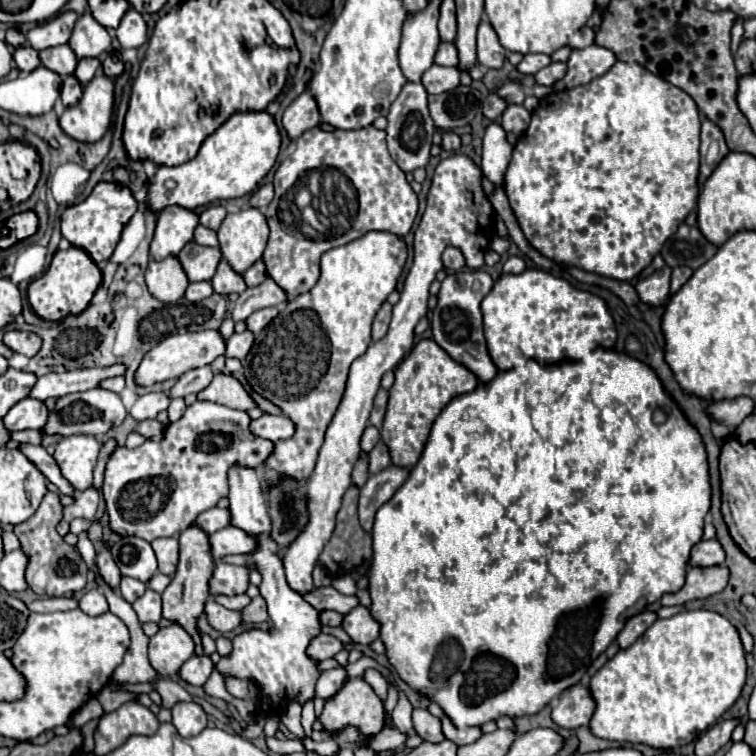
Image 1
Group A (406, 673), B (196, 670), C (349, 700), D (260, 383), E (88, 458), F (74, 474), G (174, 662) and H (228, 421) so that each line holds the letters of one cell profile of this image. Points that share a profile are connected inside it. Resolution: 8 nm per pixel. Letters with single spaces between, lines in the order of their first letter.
A
B
C
D
E F
G
H

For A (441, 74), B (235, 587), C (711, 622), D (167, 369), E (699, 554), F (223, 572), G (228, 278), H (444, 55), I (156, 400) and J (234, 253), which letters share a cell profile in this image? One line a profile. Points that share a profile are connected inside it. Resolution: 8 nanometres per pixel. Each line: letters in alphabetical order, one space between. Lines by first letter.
A
B F
C
D
E
G
H
I
J

